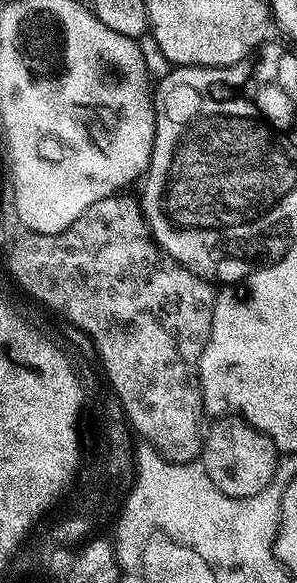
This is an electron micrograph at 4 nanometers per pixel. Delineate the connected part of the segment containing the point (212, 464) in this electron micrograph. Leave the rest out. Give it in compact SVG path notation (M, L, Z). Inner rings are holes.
M240 422L237 425L233 432L209 431L202 449L202 463L210 474L214 486L222 490L224 497L233 500L250 498L266 490L266 486L270 486L270 482L278 476L276 472L278 449L271 438L264 432L257 432L249 424Z

